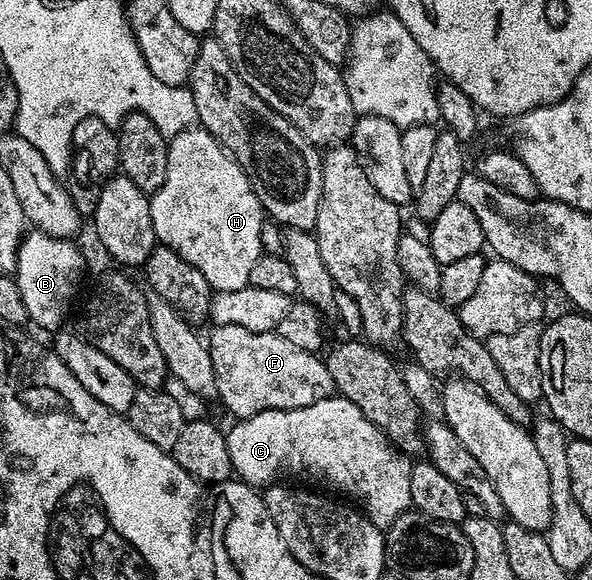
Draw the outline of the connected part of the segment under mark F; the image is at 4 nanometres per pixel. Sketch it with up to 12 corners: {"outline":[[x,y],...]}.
{"outline":[[216,325],[216,399],[233,418],[334,395],[318,353]]}

